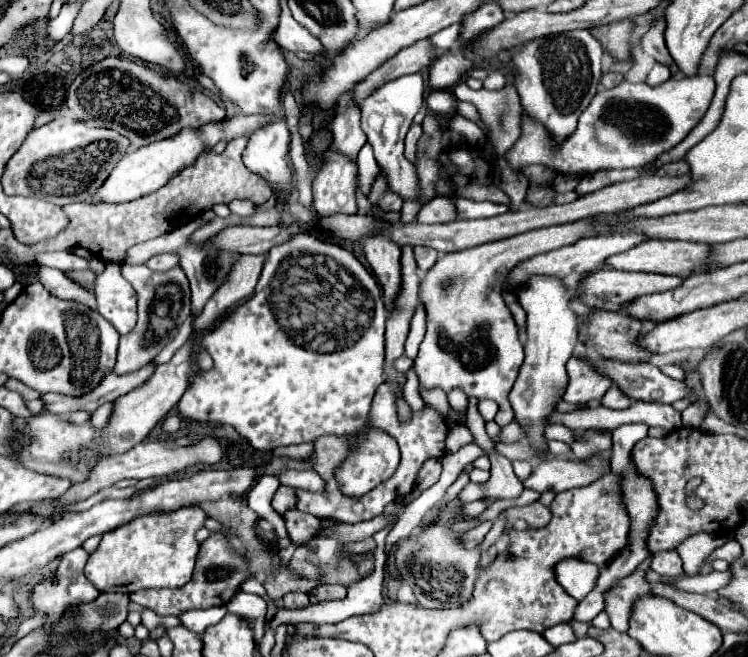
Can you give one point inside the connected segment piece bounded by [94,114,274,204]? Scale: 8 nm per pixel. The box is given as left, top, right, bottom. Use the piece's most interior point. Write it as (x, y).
(145, 170)

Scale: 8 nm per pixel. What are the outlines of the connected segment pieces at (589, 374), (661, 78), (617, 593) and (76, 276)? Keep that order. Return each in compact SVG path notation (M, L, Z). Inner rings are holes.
M572 356L566 368L568 368L568 378L570 378L566 394L564 394L566 402L598 404L604 392L612 386L612 380L604 380L600 372L592 372L592 368L588 368L588 364L584 364L584 360L580 360L578 356Z
M656 64L656 66L650 70L650 74L648 74L646 82L648 82L648 84L652 84L652 86L658 86L658 84L666 82L668 78L670 78L670 70L668 70L666 66L662 66L662 64Z
M650 557L646 558L636 572L632 572L626 578L620 578L606 594L604 594L604 610L610 618L610 624L618 632L628 630L628 620L632 612L632 600L636 600L642 594L650 592L650 586L644 580L644 572L650 568Z
M86 268L86 270L82 270L82 272L66 272L72 280L76 280L78 284L82 284L84 288L94 288L94 280L96 280L96 274L90 270L90 268Z

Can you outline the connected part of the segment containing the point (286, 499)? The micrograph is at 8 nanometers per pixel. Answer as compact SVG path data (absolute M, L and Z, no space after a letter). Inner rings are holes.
M280 486L274 494L274 500L272 500L272 506L278 514L284 514L286 510L292 510L296 508L296 492L294 488L290 486Z

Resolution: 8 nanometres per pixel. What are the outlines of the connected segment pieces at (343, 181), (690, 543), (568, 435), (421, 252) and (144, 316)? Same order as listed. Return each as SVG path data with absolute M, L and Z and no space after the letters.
M334 149L324 152L322 167L312 180L312 194L314 194L312 208L314 208L314 212L318 216L328 216L328 214L336 214L336 212L356 214L358 212L356 174L358 174L358 166L356 166L354 160L350 160L348 156L344 156Z
M690 536L688 540L684 540L684 544L678 544L676 552L680 554L682 562L684 562L684 572L686 576L696 576L700 572L700 566L706 562L706 558L720 548L728 538L724 536Z
M548 424L544 428L544 438L546 440L562 440L566 444L572 444L574 436L576 436L576 432L572 432L570 428L566 428L562 424Z
M416 246L414 248L414 258L418 262L420 274L424 274L430 266L434 266L434 260L438 258L438 252L434 248L426 248L426 246Z
M124 264L122 276L138 292L138 324L130 334L120 338L118 362L116 362L114 374L128 374L128 372L134 372L136 368L146 366L176 336L180 324L190 314L188 278L180 266L170 268L168 272L152 272L144 264L136 264L136 266Z

